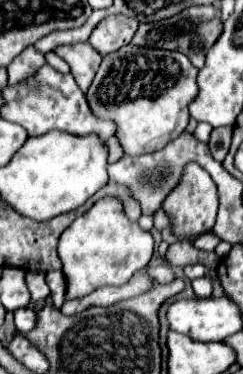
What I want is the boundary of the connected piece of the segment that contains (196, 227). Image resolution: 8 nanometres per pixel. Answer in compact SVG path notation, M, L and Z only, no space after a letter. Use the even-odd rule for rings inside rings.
M188 163L184 167L180 183L168 193L164 201L166 213L172 217L172 229L176 235L202 235L212 229L218 213L218 189L210 175L198 165Z

